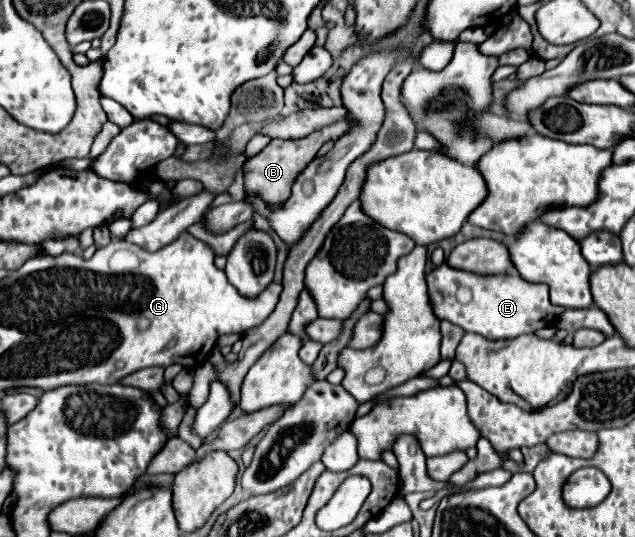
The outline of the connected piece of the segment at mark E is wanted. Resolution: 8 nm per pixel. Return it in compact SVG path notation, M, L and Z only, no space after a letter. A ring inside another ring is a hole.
M438 266L434 272L426 276L428 282L428 296L434 314L440 320L450 320L452 324L464 328L466 332L480 334L488 340L506 340L516 338L520 334L534 332L544 326L552 326L556 318L564 312L562 306L554 306L548 298L548 286L544 284L532 284L520 278L516 272L504 274L504 276L492 276L492 278L480 278L478 274L468 274L462 270L452 270L446 266ZM458 288L468 288L472 298L462 304L456 298Z

